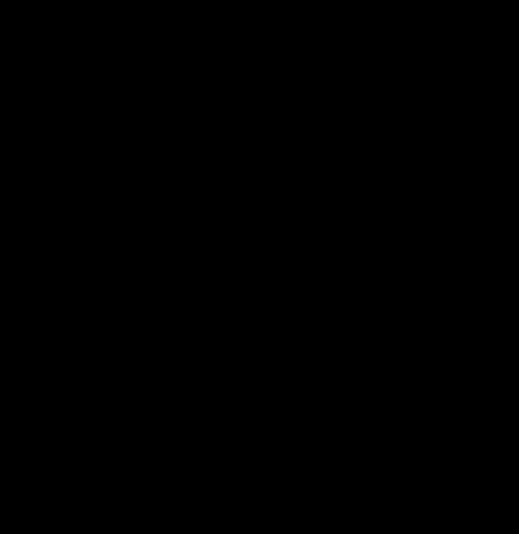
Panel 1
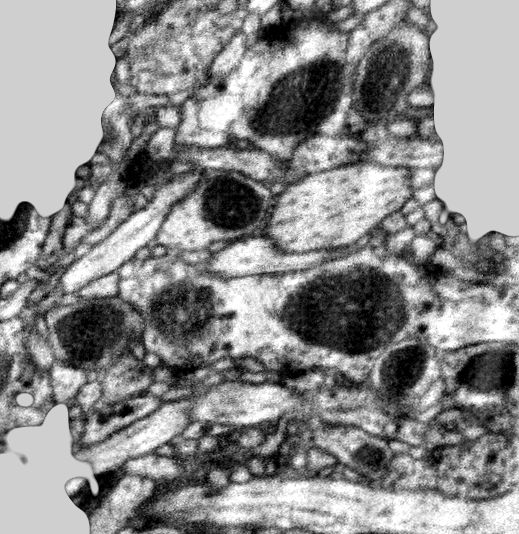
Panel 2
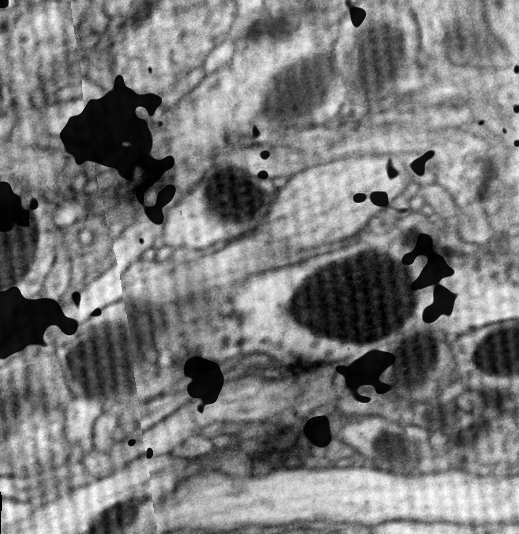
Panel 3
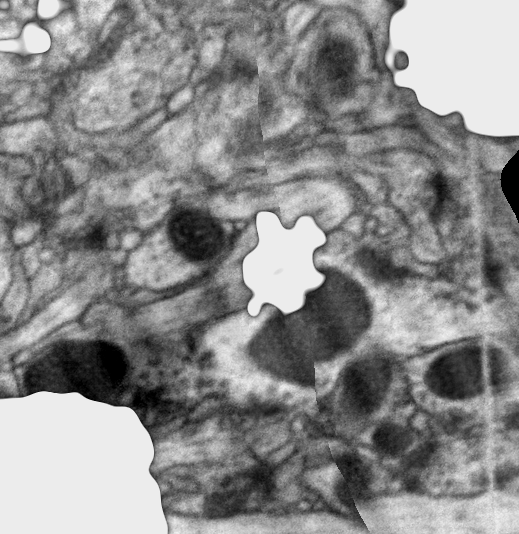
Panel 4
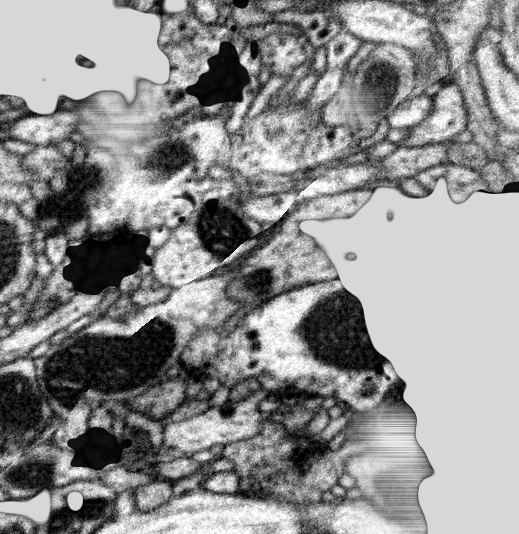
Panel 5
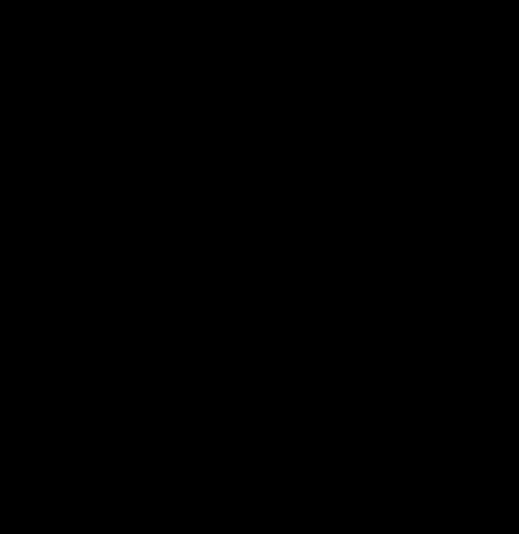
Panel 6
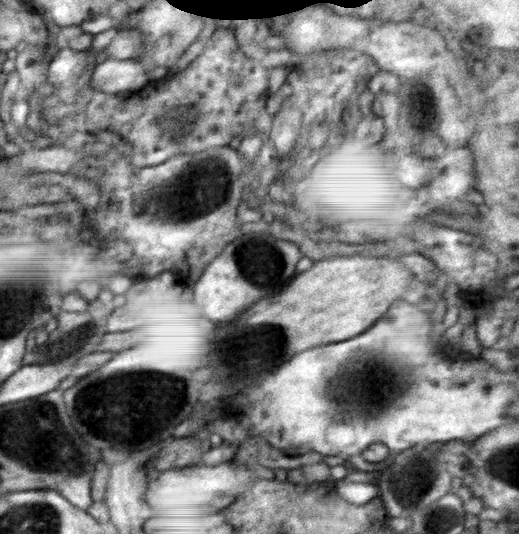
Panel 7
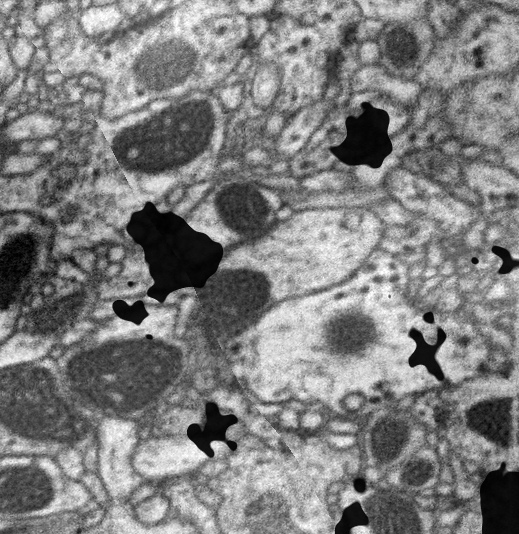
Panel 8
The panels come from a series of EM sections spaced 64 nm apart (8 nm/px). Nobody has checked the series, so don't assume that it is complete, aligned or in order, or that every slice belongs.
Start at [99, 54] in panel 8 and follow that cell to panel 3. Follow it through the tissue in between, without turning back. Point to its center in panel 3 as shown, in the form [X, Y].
[173, 35]

